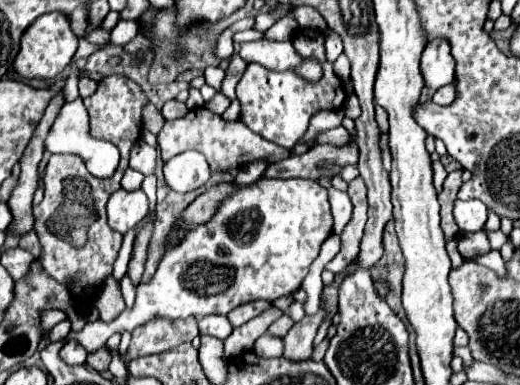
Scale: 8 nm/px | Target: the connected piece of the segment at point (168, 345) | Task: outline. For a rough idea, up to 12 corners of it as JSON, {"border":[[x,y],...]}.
{"border":[[197,319],[147,321],[133,329],[123,363],[175,349],[199,335]]}

